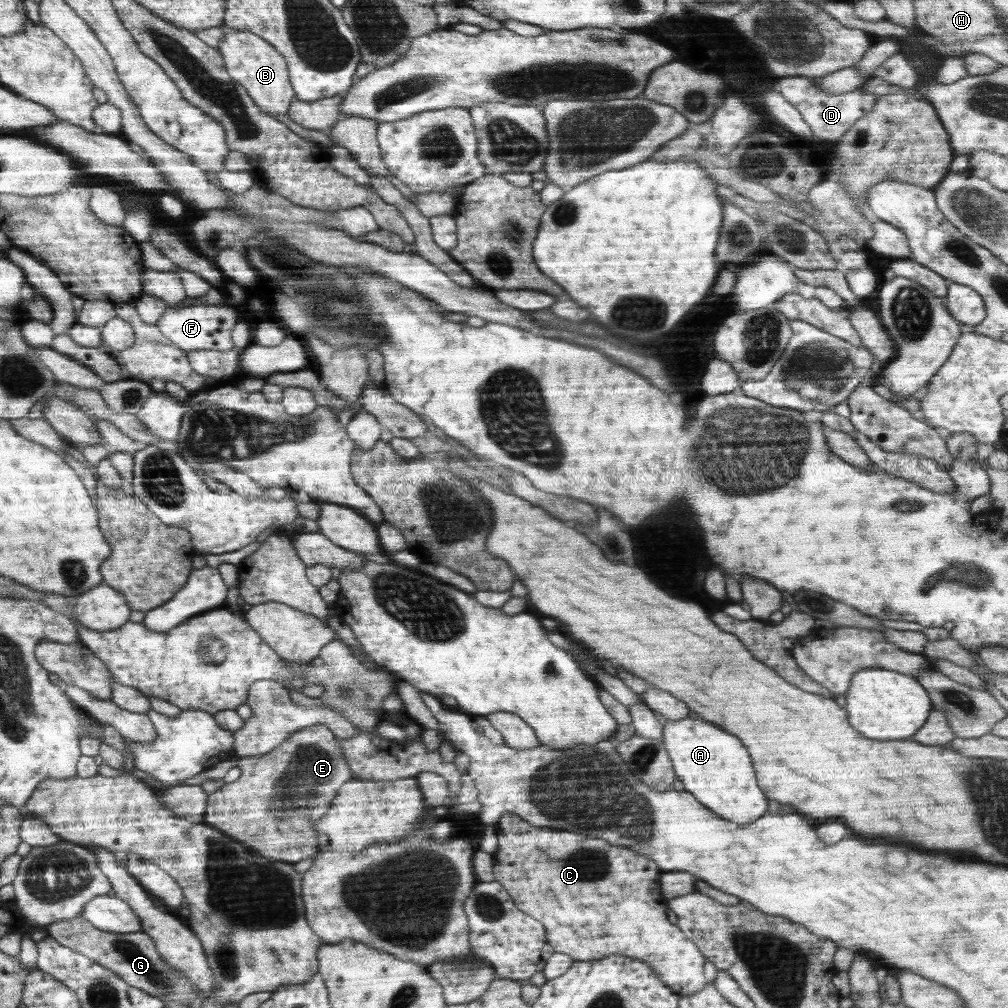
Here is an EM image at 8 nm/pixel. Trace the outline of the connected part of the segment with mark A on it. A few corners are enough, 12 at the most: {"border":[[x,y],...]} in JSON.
{"border":[[667,719],[684,790],[736,824],[768,799],[748,750],[710,722]]}

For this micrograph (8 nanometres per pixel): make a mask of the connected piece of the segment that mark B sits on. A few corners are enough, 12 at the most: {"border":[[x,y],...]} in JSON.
{"border":[[226,27],[217,50],[268,116],[295,101],[285,58],[252,31]]}

